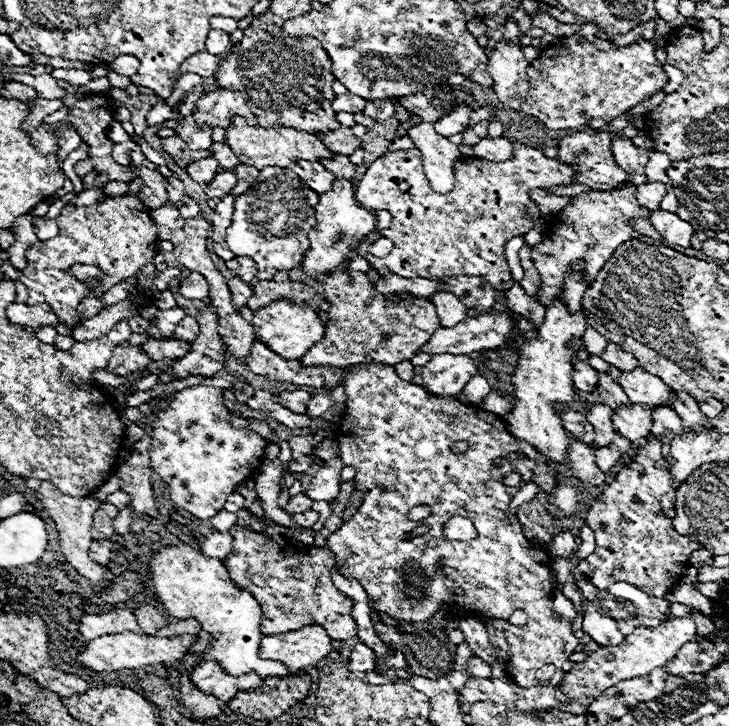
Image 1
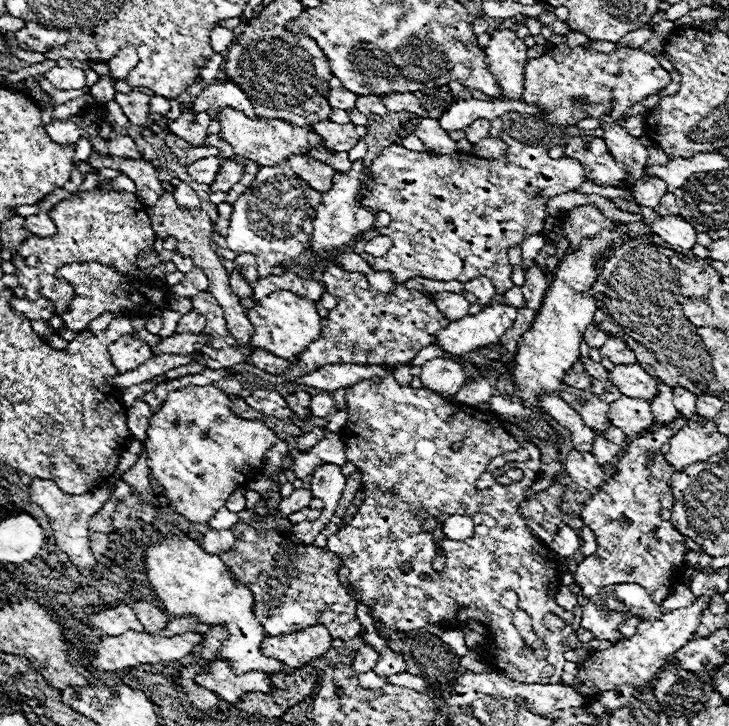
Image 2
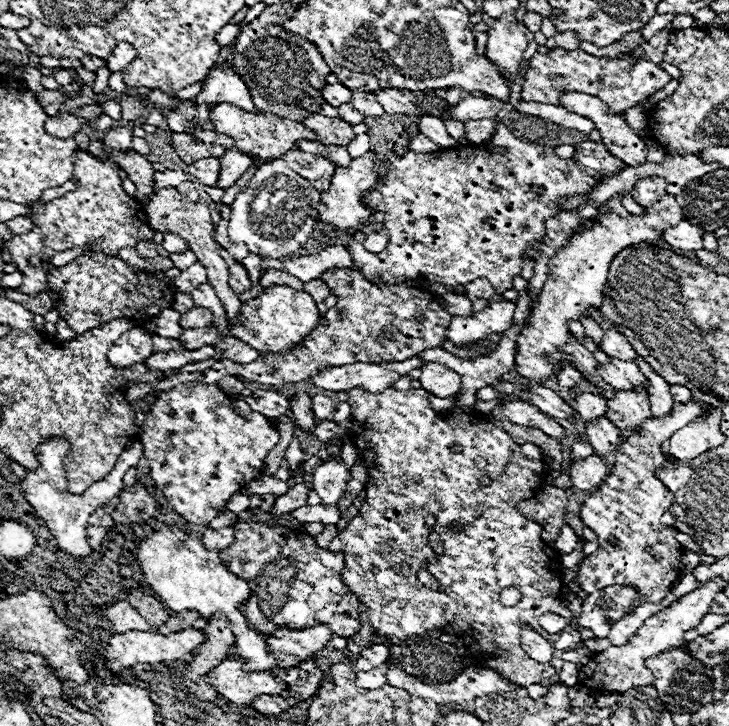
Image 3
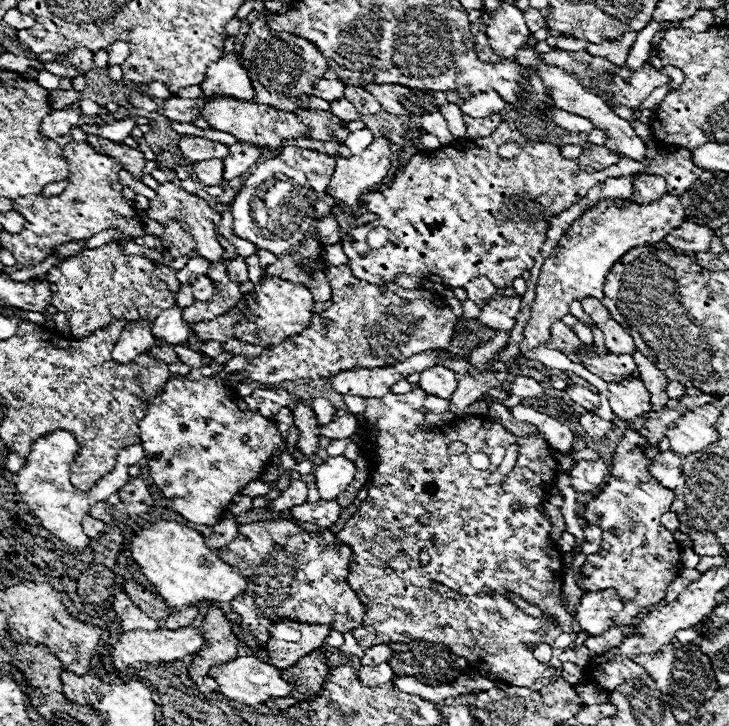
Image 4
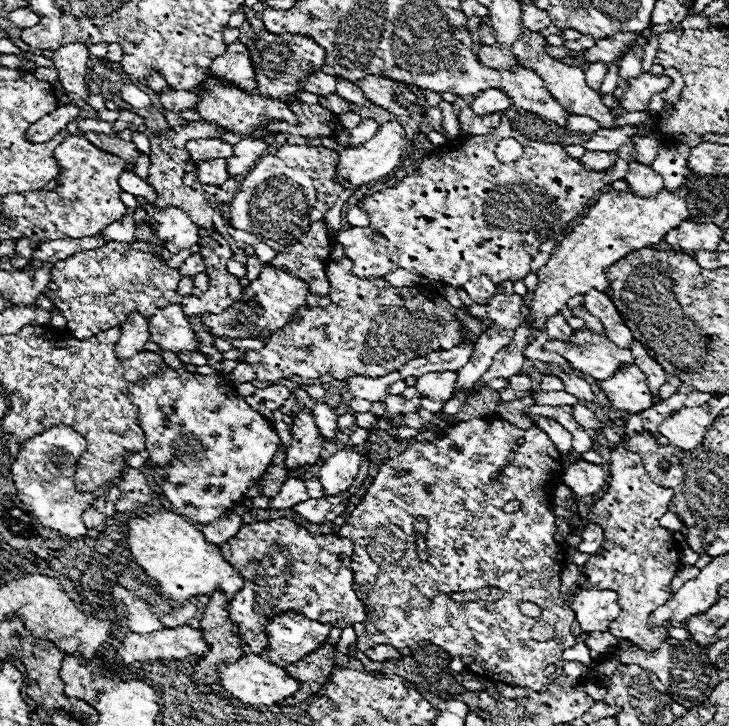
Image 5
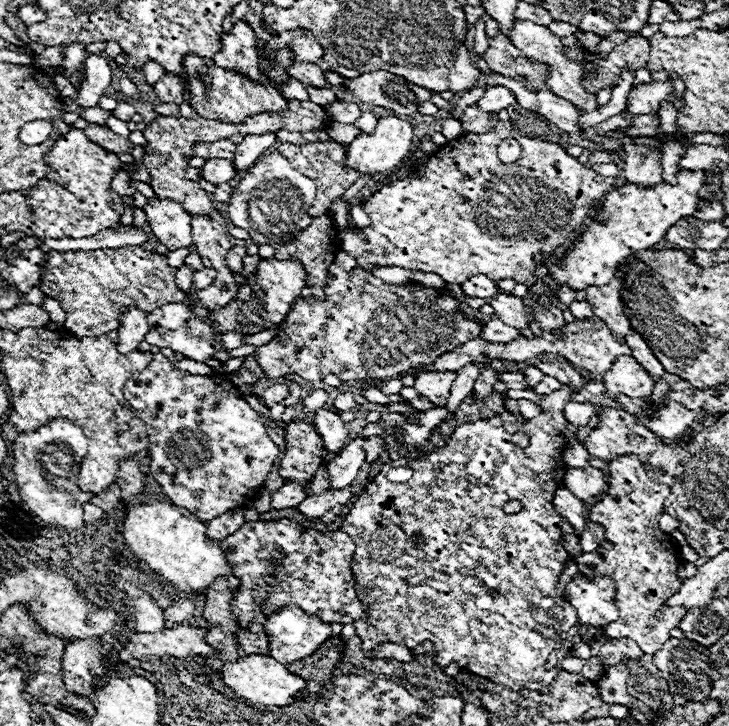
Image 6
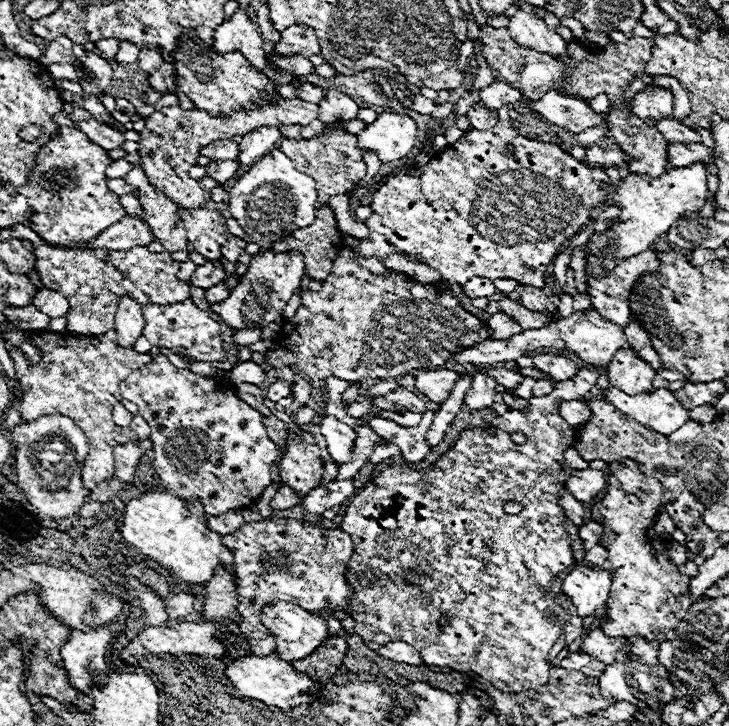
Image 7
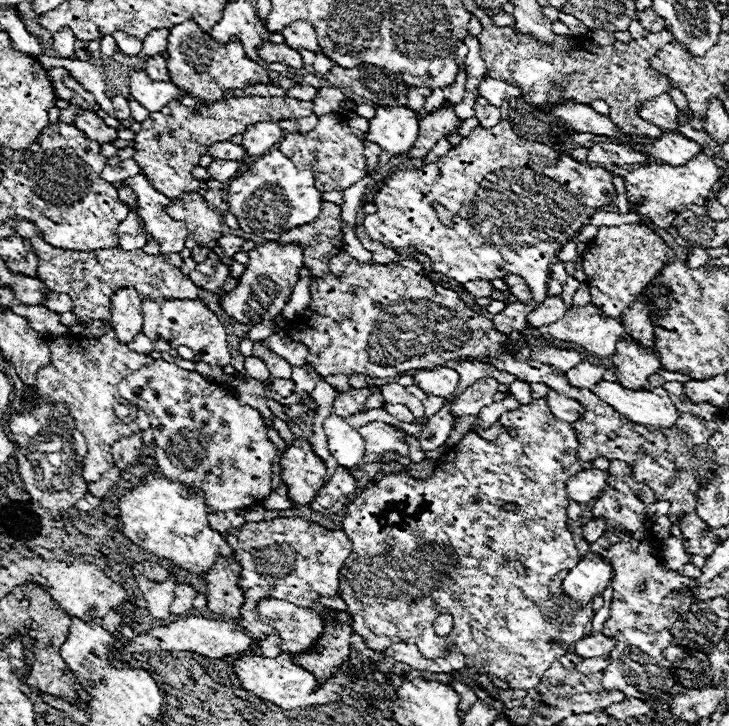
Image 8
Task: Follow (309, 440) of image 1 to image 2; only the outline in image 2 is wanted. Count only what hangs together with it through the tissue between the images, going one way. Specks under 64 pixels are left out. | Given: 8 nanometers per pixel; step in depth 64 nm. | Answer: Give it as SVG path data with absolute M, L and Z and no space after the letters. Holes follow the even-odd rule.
M310 431L297 438L297 450L309 452L320 440L321 439L319 439L312 431Z

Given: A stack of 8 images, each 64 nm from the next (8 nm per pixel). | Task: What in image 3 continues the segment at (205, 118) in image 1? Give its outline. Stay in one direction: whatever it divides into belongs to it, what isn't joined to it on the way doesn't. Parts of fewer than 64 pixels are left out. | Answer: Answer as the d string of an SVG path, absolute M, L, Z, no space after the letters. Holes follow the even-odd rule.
M222 62L214 70L208 72L200 94L196 96L198 104L220 104L220 102L230 102L236 104L244 110L254 110L254 102L250 96L248 86L240 78L240 74L232 68L232 64Z

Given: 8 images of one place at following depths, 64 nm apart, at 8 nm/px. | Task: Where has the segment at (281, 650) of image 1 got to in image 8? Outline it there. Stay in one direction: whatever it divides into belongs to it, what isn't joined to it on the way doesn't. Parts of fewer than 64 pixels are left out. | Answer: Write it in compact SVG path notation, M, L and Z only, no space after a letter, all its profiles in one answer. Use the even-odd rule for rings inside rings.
M264 598L258 602L256 610L264 622L278 632L282 638L282 650L288 654L306 650L324 630L324 622L316 610L300 608L292 602Z

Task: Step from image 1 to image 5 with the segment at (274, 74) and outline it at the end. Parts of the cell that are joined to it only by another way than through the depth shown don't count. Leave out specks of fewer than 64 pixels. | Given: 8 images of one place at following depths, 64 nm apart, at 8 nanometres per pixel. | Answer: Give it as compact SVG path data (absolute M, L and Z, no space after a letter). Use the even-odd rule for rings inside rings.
M262 34L252 44L252 64L256 70L258 92L290 104L294 100L294 94L304 88L302 78L314 68L320 68L324 64L324 58L326 58L324 50L312 38L306 38L304 34L282 34L282 36ZM256 50L260 58L256 58ZM262 62L266 64L264 70L274 70L274 72L262 72Z

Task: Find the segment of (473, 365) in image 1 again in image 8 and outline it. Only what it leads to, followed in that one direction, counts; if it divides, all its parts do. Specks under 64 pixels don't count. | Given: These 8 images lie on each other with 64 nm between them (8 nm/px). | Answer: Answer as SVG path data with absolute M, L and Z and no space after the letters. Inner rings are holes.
M438 366L434 370L414 370L412 376L414 376L414 384L422 392L432 396L444 396L444 398L454 394L460 382L458 372L444 366Z

